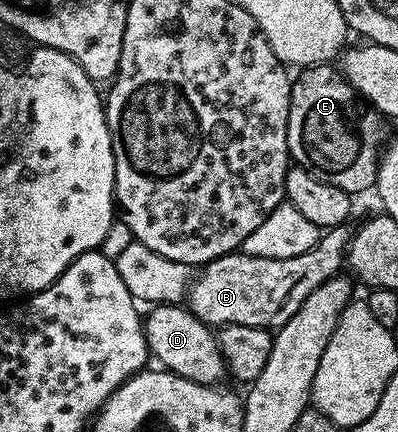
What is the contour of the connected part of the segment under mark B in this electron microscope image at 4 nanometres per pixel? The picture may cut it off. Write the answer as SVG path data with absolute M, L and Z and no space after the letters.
M344 224L324 229L317 244L301 256L262 258L236 252L208 262L194 275L185 299L186 309L212 328L229 324L249 324L264 328L284 326L305 304L309 292L321 288L344 269L347 248L351 245L352 227Z

